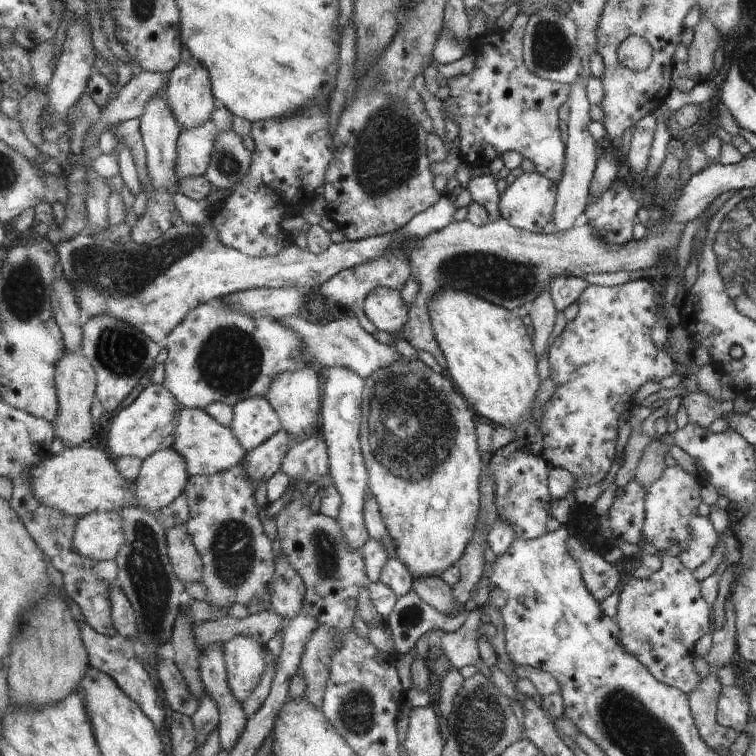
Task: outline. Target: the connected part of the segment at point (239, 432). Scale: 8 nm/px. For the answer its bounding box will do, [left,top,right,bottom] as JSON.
[231,397,280,454]

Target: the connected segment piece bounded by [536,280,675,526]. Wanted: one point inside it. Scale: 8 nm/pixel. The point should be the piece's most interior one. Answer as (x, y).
(604, 354)

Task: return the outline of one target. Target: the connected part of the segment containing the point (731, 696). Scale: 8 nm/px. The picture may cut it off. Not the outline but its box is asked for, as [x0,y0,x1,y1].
[716,687,748,731]

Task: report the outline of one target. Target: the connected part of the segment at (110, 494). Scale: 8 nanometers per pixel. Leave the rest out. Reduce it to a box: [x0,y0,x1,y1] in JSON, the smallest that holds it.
[28,447,138,518]

